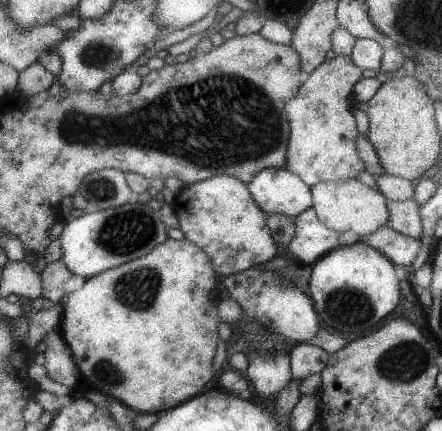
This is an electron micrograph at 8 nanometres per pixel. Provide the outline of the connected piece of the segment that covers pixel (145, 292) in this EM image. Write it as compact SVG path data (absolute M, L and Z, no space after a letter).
M168 238L166 242L155 247L155 250L151 251L151 253L127 262L121 267L103 271L99 275L86 279L85 285L79 291L68 295L59 328L64 341L71 349L81 378L89 382L93 389L103 392L109 398L117 399L127 408L138 412L139 415L148 413L159 415L189 401L191 397L195 398L195 395L201 393L201 389L213 377L213 357L215 357L215 347L217 347L217 337L219 337L217 327L221 325L219 323L220 316L217 315L217 291L215 291L217 281L215 281L215 273L217 271L214 269L214 264L211 263L210 257L201 247L197 247L195 243L191 243L186 238L180 240Z

